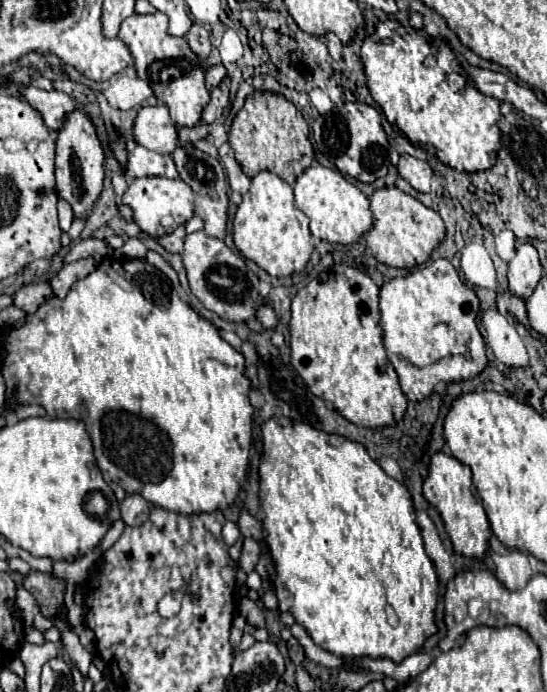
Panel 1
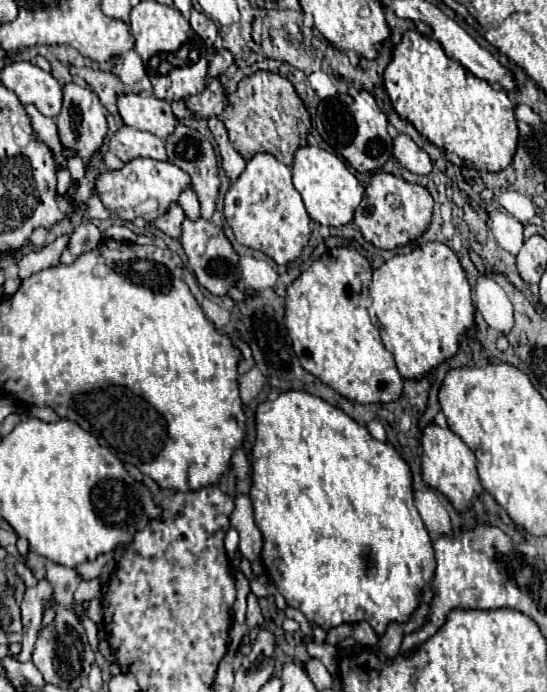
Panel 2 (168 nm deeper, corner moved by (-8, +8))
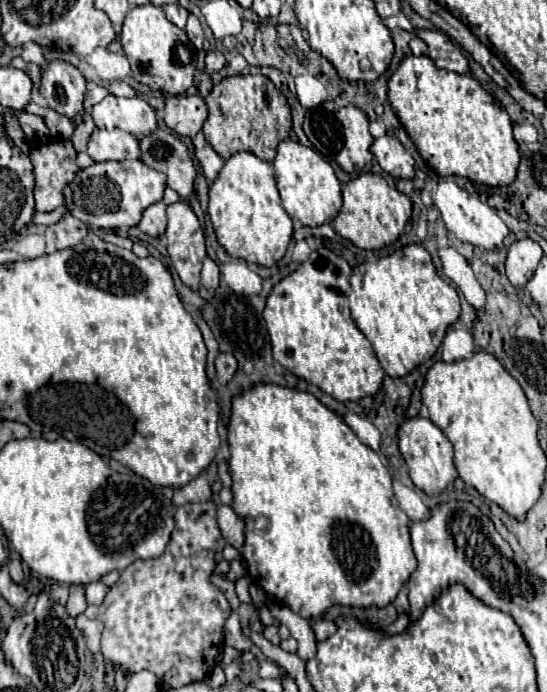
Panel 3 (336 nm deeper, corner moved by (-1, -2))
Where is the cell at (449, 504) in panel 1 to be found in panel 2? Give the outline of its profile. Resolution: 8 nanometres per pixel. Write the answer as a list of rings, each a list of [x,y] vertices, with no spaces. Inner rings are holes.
[[[431,423],[425,427],[421,437],[421,447],[423,447],[423,455],[421,455],[423,481],[429,487],[443,493],[453,503],[455,509],[463,511],[465,507],[469,507],[471,499],[479,497],[483,491],[477,469],[475,469],[475,453],[451,429],[439,427],[437,423]]]

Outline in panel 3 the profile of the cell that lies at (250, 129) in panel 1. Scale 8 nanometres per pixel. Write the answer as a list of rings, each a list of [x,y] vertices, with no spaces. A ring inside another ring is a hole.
[[[236,75],[236,77],[222,79],[212,89],[212,93],[206,97],[206,105],[208,105],[210,115],[208,115],[202,131],[204,131],[204,135],[208,139],[208,143],[214,147],[214,151],[218,155],[222,155],[224,159],[230,159],[234,153],[248,151],[248,153],[254,153],[258,159],[272,163],[274,157],[276,157],[278,145],[284,139],[290,137],[290,131],[292,131],[292,113],[290,113],[288,101],[274,87],[274,83],[268,77],[264,77],[264,75]]]

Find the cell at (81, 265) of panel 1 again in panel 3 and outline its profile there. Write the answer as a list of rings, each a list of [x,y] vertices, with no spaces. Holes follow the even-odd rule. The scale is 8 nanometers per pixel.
[[[66,215],[62,221],[46,227],[46,253],[70,249],[82,243],[86,235],[88,235],[86,223],[82,223],[72,215]]]

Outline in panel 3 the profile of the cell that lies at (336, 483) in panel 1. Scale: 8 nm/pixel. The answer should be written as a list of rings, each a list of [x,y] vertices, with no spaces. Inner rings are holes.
[[[260,383],[254,385],[250,391],[244,391],[240,397],[232,401],[232,417],[228,425],[228,443],[230,443],[230,477],[232,477],[232,491],[234,491],[234,501],[232,509],[244,517],[246,521],[246,541],[240,549],[242,559],[248,565],[248,573],[252,581],[264,589],[270,597],[278,599],[286,607],[290,607],[294,613],[298,613],[304,619],[322,619],[324,613],[332,605],[348,605],[348,607],[378,607],[384,609],[390,605],[400,589],[408,583],[410,575],[416,571],[418,561],[410,543],[410,519],[408,515],[400,509],[396,497],[394,497],[394,487],[392,487],[392,475],[388,467],[382,463],[380,455],[374,453],[370,447],[366,447],[354,433],[352,429],[330,409],[326,409],[314,395],[302,393],[296,389],[286,389],[270,383]],[[260,515],[268,519],[266,527],[260,527]]]

